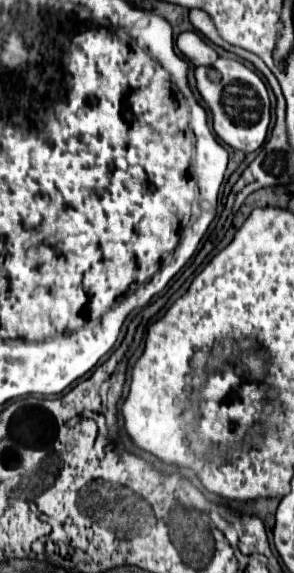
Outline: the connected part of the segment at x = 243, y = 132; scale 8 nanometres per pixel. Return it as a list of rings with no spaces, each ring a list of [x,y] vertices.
[[[218,58],[216,70],[208,66],[200,66],[194,72],[196,86],[202,96],[202,100],[212,110],[212,124],[214,132],[232,148],[242,152],[254,152],[258,150],[268,132],[270,124],[270,98],[266,92],[264,82],[258,78],[258,74],[250,68],[246,68],[238,60],[230,58]]]

